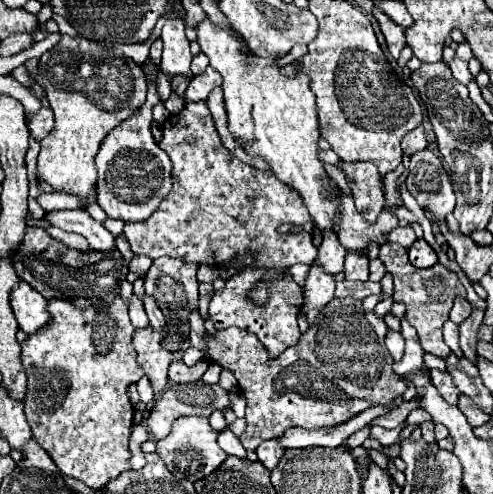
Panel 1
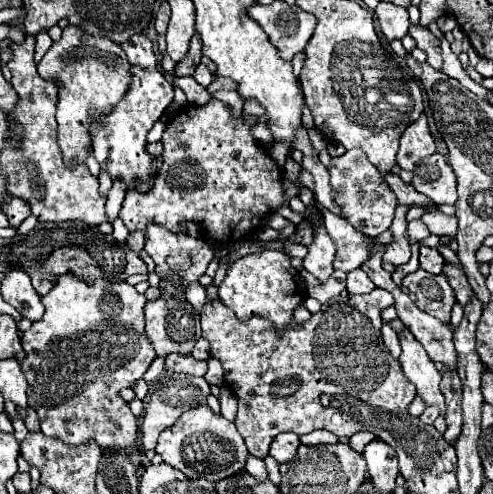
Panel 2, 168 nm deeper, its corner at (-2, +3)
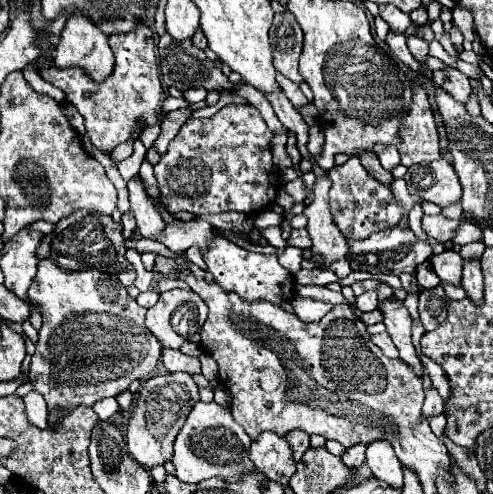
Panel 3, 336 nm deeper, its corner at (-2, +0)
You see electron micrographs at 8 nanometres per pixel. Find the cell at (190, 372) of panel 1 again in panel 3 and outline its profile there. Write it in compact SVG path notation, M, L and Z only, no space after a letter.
M162 349L162 363L170 373L174 373L174 371L186 371L190 375L200 373L200 361L198 359L182 355L180 351L174 351L174 349Z

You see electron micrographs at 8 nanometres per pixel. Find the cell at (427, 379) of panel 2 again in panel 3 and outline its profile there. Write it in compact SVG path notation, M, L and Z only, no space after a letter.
M386 299L386 303L380 307L380 311L384 313L384 325L386 325L386 331L390 333L394 345L398 347L400 351L400 359L412 367L418 377L424 375L424 367L414 351L414 345L412 345L412 339L410 339L410 329L412 329L412 317L408 313L408 309L404 307L402 301L392 301L392 299Z

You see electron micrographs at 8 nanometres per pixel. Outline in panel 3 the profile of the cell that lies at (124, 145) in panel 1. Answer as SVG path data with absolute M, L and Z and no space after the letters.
M140 23L130 33L120 33L120 35L110 37L110 47L114 51L116 65L114 65L112 75L102 85L94 85L86 77L86 73L82 73L82 69L74 69L74 67L60 69L52 65L52 61L46 63L44 69L40 69L40 75L46 81L50 81L54 87L66 93L66 99L84 117L86 135L90 137L92 145L104 153L112 153L114 147L128 141L138 131L140 123L142 123L140 129L162 123L166 117L162 105L168 99L158 79L158 63L156 63L152 31L144 23Z

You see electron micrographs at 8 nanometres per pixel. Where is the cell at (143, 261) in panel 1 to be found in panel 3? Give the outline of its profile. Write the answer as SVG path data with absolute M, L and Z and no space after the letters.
M128 211L122 215L122 235L126 239L132 239L136 233L136 221L134 221L134 215Z

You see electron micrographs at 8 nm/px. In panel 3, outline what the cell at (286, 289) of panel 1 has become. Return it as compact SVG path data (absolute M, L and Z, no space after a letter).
M216 235L210 241L210 251L206 255L208 271L214 275L214 281L226 289L228 293L238 293L244 301L270 301L274 305L282 305L286 299L294 297L294 279L292 275L278 263L276 255L262 255L246 251L224 235Z

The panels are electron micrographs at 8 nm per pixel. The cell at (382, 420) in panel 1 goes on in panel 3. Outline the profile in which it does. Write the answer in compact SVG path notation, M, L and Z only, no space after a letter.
M358 443L358 445L352 445L346 449L346 453L342 455L342 461L348 465L348 467L360 467L364 463L364 451L366 451L366 445L364 443Z

